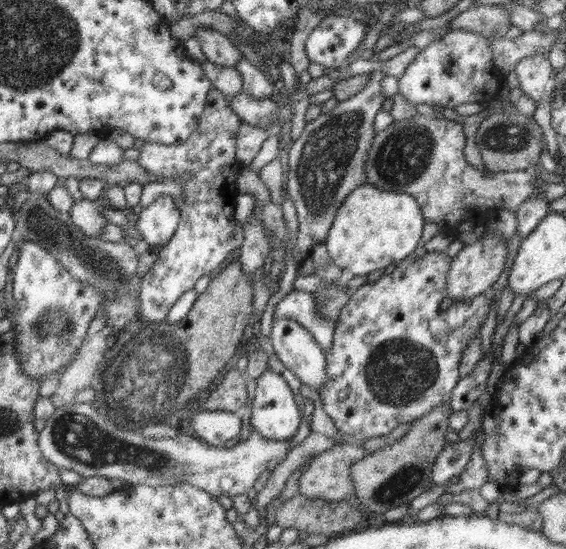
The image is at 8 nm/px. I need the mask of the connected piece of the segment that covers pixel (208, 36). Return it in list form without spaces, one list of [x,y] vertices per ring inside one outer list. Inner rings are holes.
[[[199,26],[193,37],[200,42],[205,58],[218,66],[235,66],[241,58],[244,58],[230,42],[228,36],[221,34],[216,28]]]

